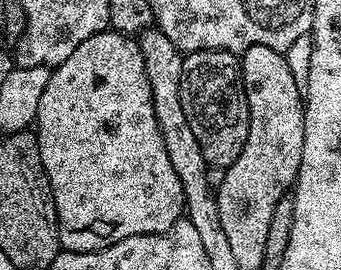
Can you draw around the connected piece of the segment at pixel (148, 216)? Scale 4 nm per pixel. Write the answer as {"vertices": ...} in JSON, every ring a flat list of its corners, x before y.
{"vertices":[[105,32,90,36,90,40,82,40,82,44,78,44,78,48,74,48,74,52,70,52,70,56,66,56,66,60,61,66,55,67,51,71,49,83,46,84,42,100,38,103,34,126,36,139,40,141,42,164,54,196,56,223,60,233,60,244,64,250,76,250,79,254,104,250,110,244,118,244,118,240,126,240,130,236,161,234,170,229,175,222,181,221,182,215,185,213,182,184,178,180,178,172,174,172,174,168,170,165,170,156,166,156,166,144,162,144,162,132,158,128,158,120,154,116,150,80,146,80,146,68,142,60,140,43,135,37]]}

